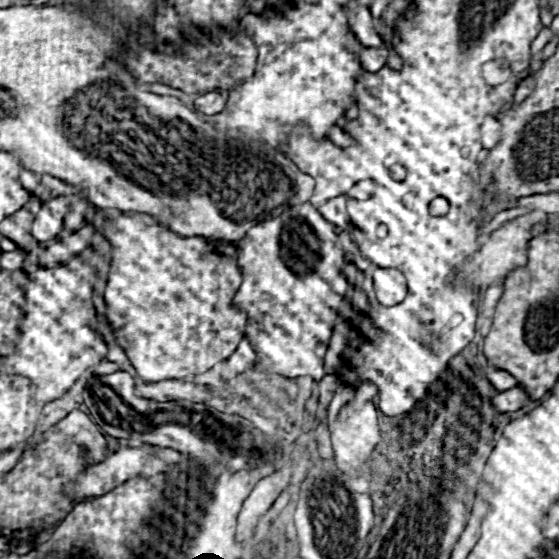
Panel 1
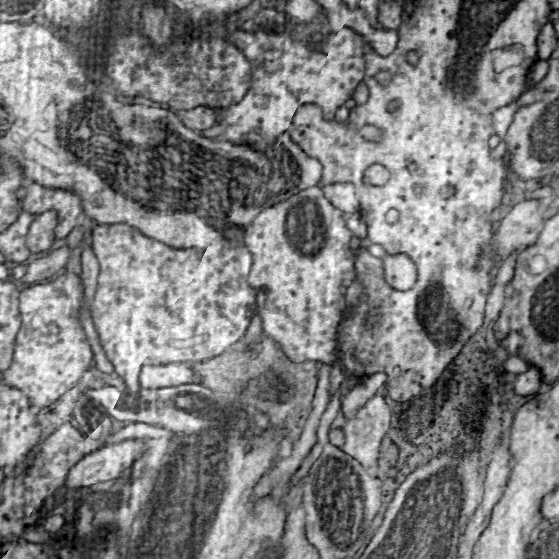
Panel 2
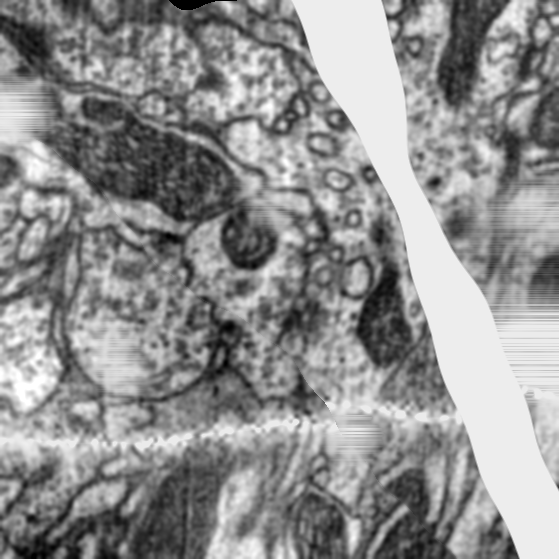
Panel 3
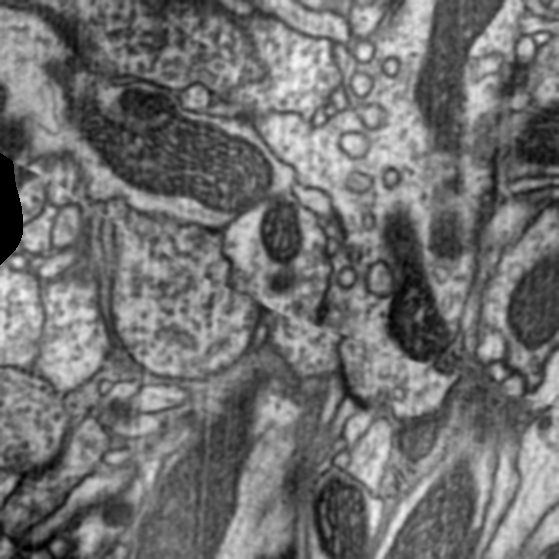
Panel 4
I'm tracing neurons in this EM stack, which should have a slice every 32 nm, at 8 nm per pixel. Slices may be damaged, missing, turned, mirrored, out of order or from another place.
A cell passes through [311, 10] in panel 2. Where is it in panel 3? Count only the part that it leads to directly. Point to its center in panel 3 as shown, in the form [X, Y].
[263, 2]

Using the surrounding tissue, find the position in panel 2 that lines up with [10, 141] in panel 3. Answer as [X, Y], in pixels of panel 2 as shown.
[24, 133]

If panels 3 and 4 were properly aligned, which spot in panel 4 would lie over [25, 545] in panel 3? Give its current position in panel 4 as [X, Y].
[21, 536]

